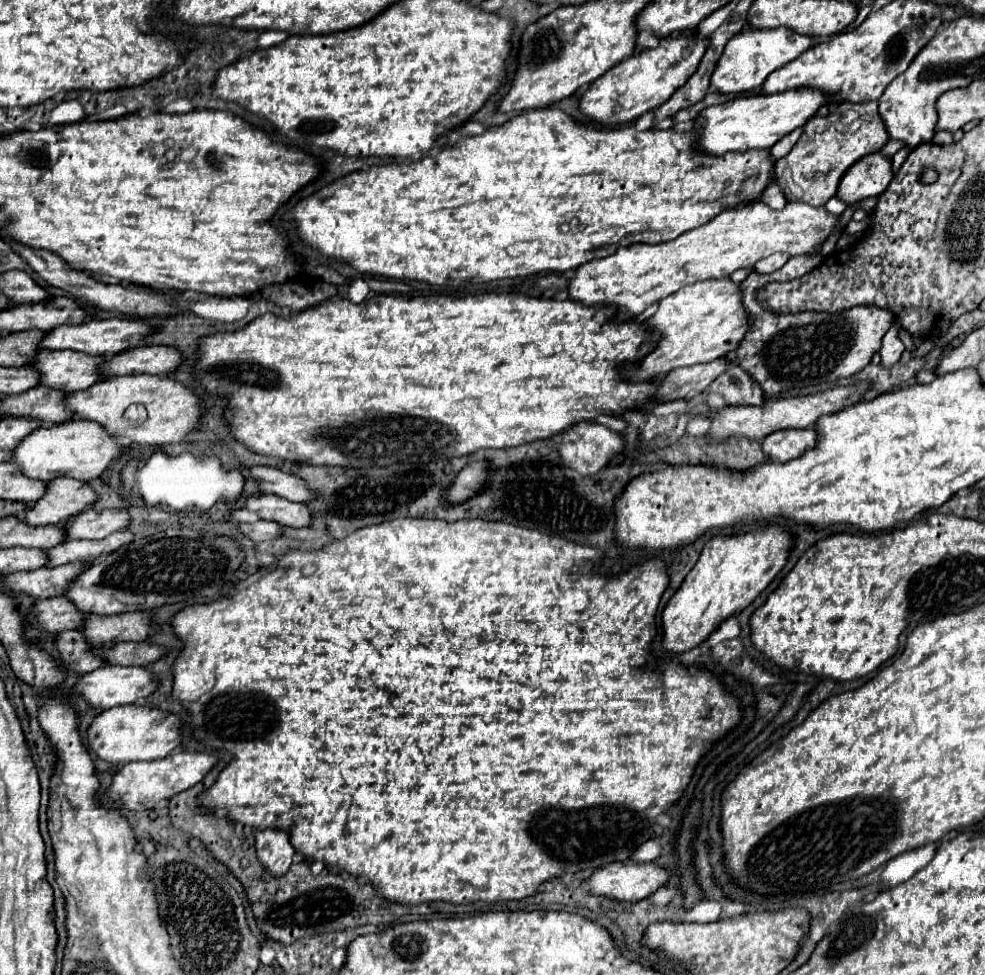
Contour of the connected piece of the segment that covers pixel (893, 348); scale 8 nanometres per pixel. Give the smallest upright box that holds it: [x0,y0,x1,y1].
[879,319,905,367]

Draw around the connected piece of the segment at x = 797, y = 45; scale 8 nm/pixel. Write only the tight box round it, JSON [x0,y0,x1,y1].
[711,27,813,95]

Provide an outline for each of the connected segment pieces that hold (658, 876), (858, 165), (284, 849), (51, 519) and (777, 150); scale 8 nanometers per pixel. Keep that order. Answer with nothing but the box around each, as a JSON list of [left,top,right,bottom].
[[585,859,669,901],[837,153,893,205],[255,829,295,877],[17,477,97,525],[770,126,804,160]]

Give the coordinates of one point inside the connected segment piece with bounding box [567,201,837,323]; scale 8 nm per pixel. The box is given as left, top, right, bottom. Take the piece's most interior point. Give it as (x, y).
(633, 278)

